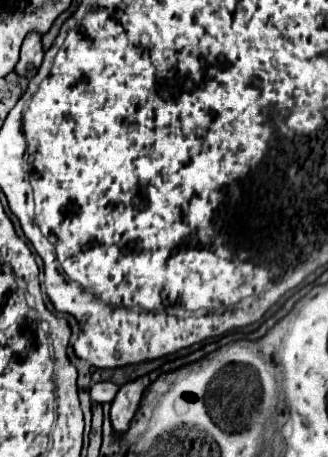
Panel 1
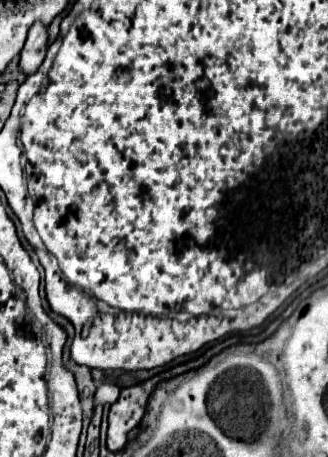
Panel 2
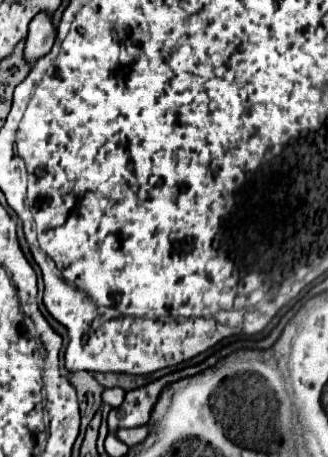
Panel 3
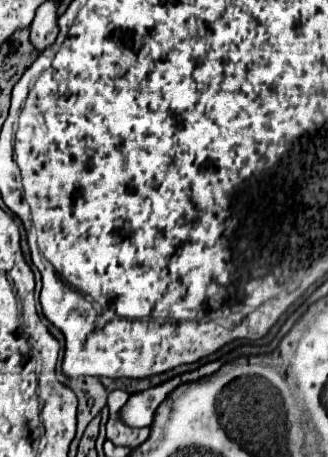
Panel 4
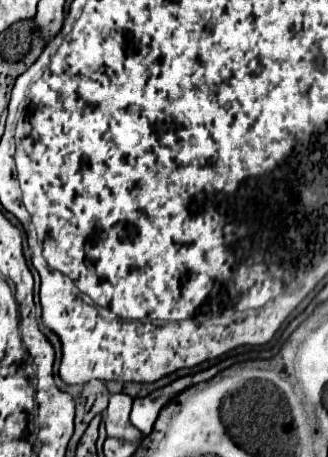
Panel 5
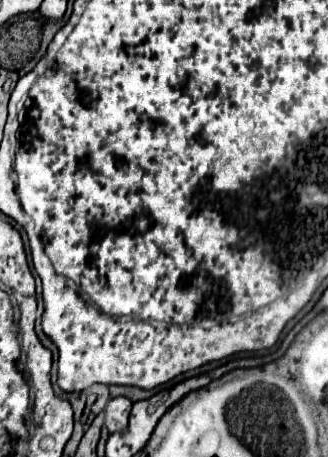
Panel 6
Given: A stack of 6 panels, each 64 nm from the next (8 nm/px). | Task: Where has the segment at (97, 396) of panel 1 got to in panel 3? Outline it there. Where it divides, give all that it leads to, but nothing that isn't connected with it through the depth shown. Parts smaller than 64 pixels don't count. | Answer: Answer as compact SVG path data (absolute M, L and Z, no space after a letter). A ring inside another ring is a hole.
M110 388L110 390L104 390L104 402L106 404L110 404L112 408L118 408L120 404L122 404L122 400L124 400L124 396L126 396L126 392L122 390L122 388Z

